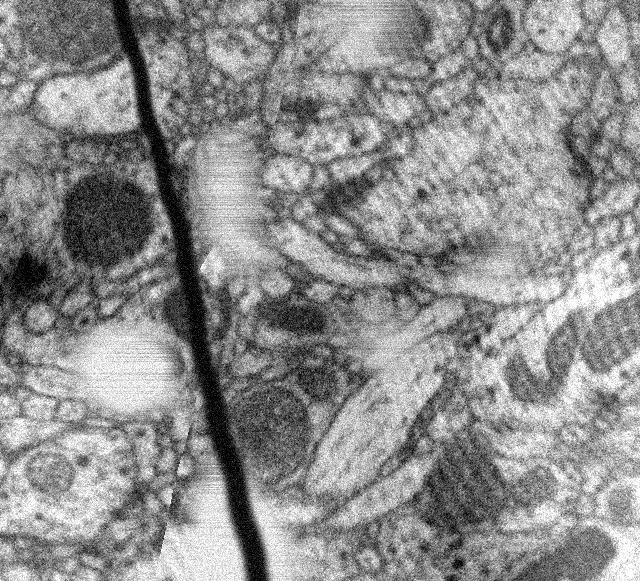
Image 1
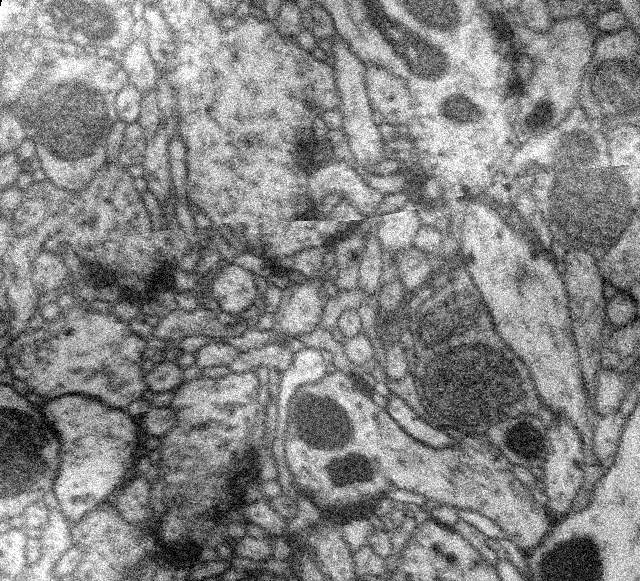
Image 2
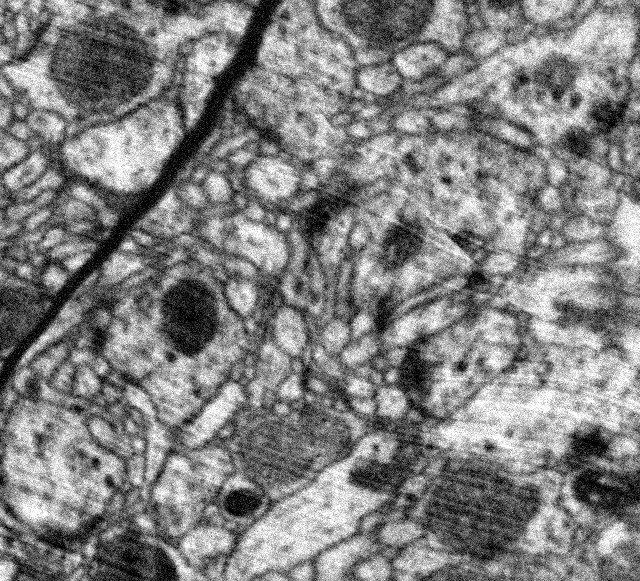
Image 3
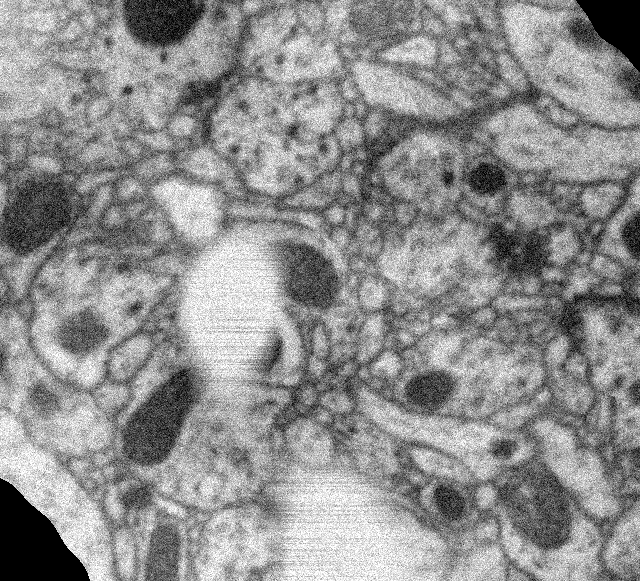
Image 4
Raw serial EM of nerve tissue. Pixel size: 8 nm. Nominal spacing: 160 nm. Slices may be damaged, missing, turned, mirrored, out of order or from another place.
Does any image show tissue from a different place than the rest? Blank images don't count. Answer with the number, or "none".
none

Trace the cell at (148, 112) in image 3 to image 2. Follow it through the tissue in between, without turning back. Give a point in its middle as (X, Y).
(98, 448)

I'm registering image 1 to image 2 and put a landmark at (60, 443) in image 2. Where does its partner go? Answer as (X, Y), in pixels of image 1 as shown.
(102, 79)

